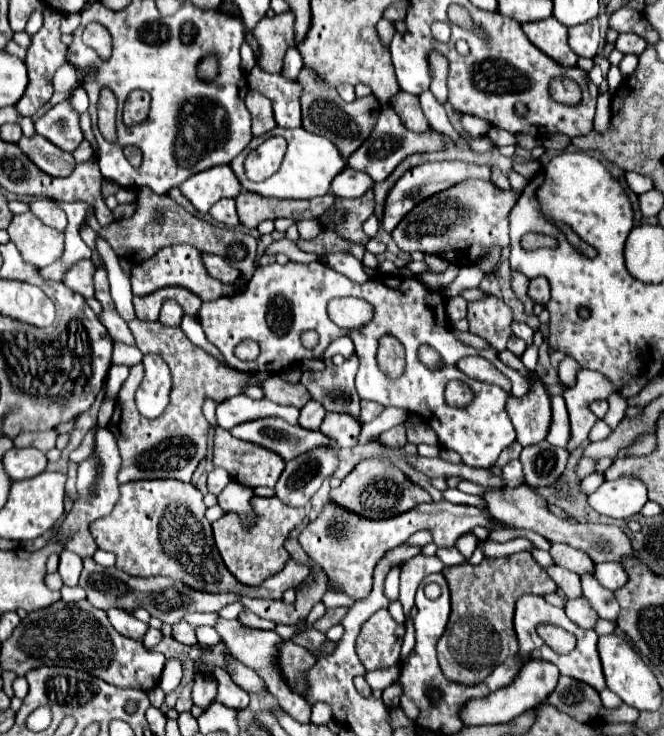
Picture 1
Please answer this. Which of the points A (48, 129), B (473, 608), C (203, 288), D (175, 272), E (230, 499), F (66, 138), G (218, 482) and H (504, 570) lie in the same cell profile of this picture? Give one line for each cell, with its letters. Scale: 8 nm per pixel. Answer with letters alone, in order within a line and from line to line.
A F
B H
C D
E
G

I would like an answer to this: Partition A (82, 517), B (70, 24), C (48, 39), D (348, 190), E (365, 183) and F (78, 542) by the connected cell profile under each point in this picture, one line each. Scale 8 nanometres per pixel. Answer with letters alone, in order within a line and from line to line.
A F
B
C
D E

